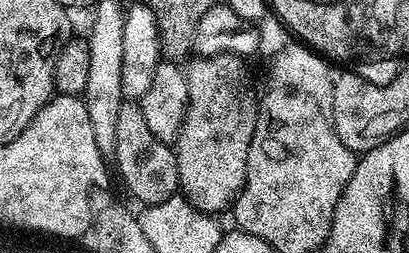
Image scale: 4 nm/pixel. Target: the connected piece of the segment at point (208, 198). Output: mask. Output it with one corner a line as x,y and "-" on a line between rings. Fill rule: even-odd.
222,53
216,57
190,60
189,69
187,65
184,70
189,106
175,142
179,189
190,204
207,214
217,215
220,209
228,210
245,185
247,151
255,131
258,106
255,97
249,94
249,81
245,78
245,65
241,61
244,60
236,53

